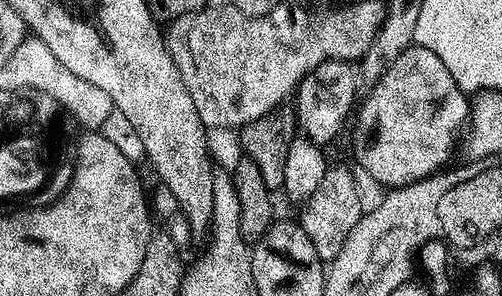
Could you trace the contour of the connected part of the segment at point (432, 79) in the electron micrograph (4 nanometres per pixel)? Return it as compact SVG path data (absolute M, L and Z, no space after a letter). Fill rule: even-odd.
M414 44L387 66L370 89L352 122L353 157L365 168L366 175L384 187L396 187L438 172L449 157L457 128L466 124L471 108L467 93L456 85L439 55Z

